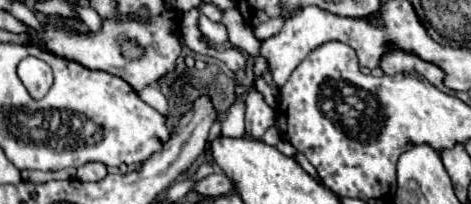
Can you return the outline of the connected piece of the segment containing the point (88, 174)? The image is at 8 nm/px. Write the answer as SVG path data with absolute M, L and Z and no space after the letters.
M87 162L81 168L77 168L77 178L81 182L99 182L107 176L107 168L101 162Z

